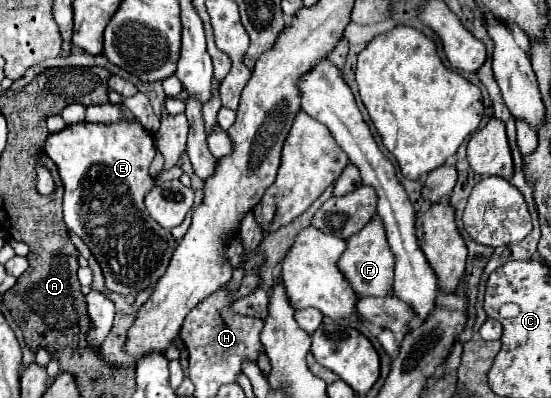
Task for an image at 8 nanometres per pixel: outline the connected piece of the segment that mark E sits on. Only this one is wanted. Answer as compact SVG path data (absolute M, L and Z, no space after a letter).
M83 121L69 125L59 133L51 133L43 143L43 151L55 161L65 187L65 225L69 227L69 231L77 233L93 251L95 259L103 269L107 289L117 291L121 295L137 295L141 289L155 285L165 273L177 243L167 229L159 227L159 223L151 219L143 205L143 197L155 185L153 177L149 177L149 165L157 153L153 145L153 135L145 131L139 123L99 125Z

